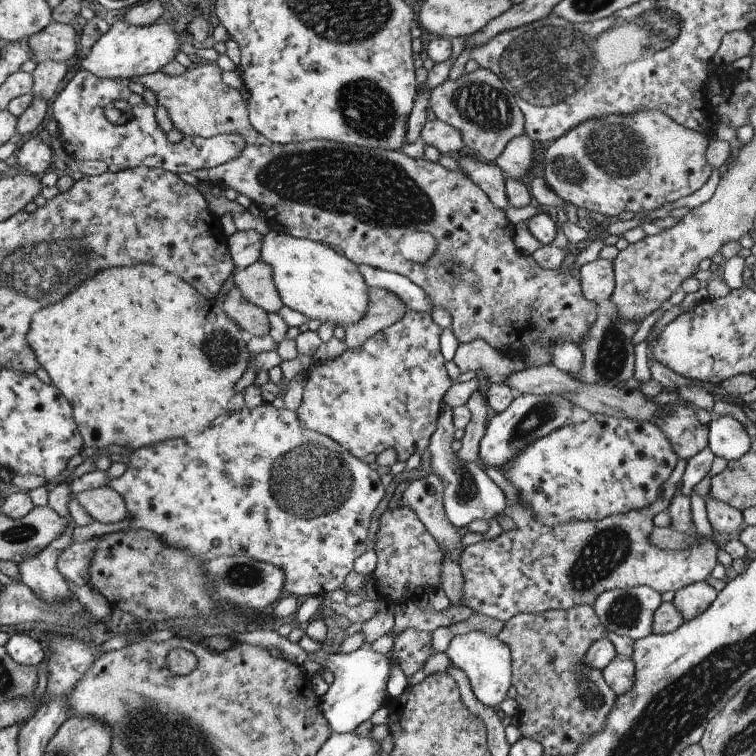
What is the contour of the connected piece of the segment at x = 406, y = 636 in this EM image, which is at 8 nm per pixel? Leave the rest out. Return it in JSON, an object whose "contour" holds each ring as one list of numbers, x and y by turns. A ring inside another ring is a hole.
{"contour":[[406,628,396,636,389,652,399,662,405,678,417,672,425,660,435,654,430,646,430,640,429,632,414,628]]}

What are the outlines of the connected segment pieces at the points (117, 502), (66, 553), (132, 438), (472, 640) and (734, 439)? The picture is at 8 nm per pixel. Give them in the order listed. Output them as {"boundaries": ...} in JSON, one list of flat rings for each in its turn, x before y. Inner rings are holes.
{"boundaries":[[[109,486,87,488,81,492,72,493,71,498,79,502,79,506,85,509,92,520,97,520,101,524,121,522,128,513,123,497]],[[98,538,88,539,81,543,71,543,57,558,57,572,63,576,70,587,77,591,80,586,85,586,89,582,89,564,91,564,91,554,99,544]],[[133,264,133,266,117,266,105,268,93,274,91,278,83,280,77,288,73,288,67,296,59,302,49,304,33,314,25,336,27,349,33,354,39,364,49,376,50,383,61,393,72,408,73,422,81,434,84,448,90,450,107,448,107,446,121,446,121,448,139,449,151,446,163,440,185,438,201,434,202,430,211,426,216,420,228,417,225,407,229,398,233,396,233,388,237,380,245,372,249,353,246,344,246,335,230,319,221,306,213,301,205,300,192,286,181,280,176,274,167,272,157,264]],[[467,630,464,634,453,636,444,652,451,664,467,676,477,702,487,708,497,709,497,704,506,698,505,692,512,685,511,650,507,644,503,644,497,635]],[[727,415,712,418,708,423,707,428,707,446,713,453,713,456,720,456,723,460,735,460,741,458,747,450,749,450,752,439,749,438,744,429,744,425,735,421,732,417]]]}

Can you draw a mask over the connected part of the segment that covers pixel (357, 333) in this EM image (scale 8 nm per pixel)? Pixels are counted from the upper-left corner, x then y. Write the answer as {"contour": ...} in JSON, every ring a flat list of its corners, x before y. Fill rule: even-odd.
{"contour":[[367,287,367,310,363,318,355,324,345,324,344,341,349,349,357,348,366,338,382,328,395,324,403,314,407,314,407,306,391,292]]}

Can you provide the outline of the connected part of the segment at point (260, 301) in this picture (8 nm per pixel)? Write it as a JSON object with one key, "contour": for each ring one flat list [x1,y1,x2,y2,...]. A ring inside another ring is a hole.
{"contour":[[261,260,237,269,233,276,233,284,241,292,241,296,245,296,247,302,259,306,266,313,277,313,282,307,281,299,273,284,271,268]]}

